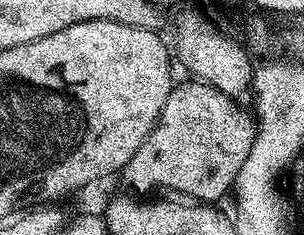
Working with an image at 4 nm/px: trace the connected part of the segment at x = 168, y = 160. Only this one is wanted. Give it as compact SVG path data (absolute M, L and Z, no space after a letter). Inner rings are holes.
M198 80L171 87L158 124L140 142L140 150L122 167L120 179L134 192L167 188L194 202L218 202L231 191L248 150L255 127L246 122L239 105L220 90Z

